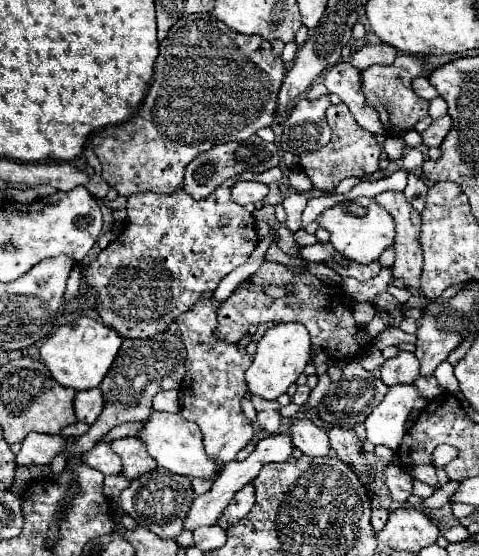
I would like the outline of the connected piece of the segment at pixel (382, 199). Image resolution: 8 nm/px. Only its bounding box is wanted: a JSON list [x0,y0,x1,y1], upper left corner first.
[376,190,424,296]

